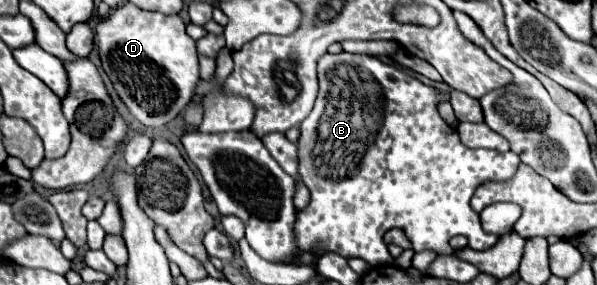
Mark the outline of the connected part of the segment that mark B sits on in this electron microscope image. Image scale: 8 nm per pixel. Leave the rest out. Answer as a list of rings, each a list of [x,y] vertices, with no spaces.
[[[338,53],[338,55],[322,55],[320,61],[318,61],[318,81],[320,81],[320,91],[318,91],[318,97],[316,97],[316,103],[314,103],[314,109],[312,113],[300,123],[300,139],[298,139],[298,173],[304,181],[304,185],[310,189],[310,203],[300,209],[296,213],[296,225],[294,225],[294,235],[296,235],[296,241],[298,241],[298,247],[300,247],[300,253],[312,253],[314,255],[314,261],[312,261],[312,267],[316,267],[318,259],[322,257],[322,253],[338,253],[346,259],[352,259],[352,257],[360,257],[364,259],[366,263],[370,265],[392,265],[392,257],[386,249],[386,245],[382,245],[382,237],[386,231],[398,227],[406,233],[406,237],[410,239],[414,251],[422,251],[422,249],[432,249],[436,253],[448,253],[448,241],[450,237],[454,235],[464,235],[468,241],[470,241],[470,247],[474,251],[484,251],[484,249],[490,249],[498,237],[494,235],[488,235],[484,233],[482,225],[480,225],[480,215],[470,207],[470,199],[476,191],[476,187],[484,181],[504,181],[504,179],[510,179],[512,173],[516,171],[520,159],[516,157],[516,153],[512,151],[506,151],[506,153],[500,153],[500,151],[490,151],[490,149],[468,149],[466,145],[462,145],[460,137],[458,137],[458,131],[454,127],[450,127],[438,113],[438,101],[440,99],[448,99],[448,93],[444,91],[438,91],[434,87],[428,87],[424,85],[422,81],[418,81],[416,77],[404,73],[402,69],[394,67],[394,65],[388,65],[380,59],[374,59],[374,57],[368,57],[368,55],[352,55],[352,53]]]

